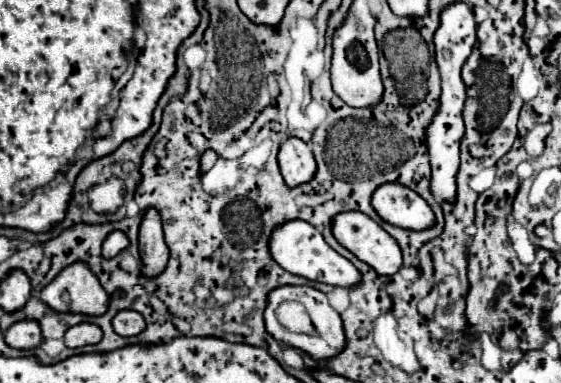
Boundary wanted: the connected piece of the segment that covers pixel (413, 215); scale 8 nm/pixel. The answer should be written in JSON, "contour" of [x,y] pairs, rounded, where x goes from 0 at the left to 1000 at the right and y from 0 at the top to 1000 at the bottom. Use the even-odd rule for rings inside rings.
{"contour":[[[686,475],[676,486],[661,512],[661,538],[686,580],[725,601],[765,595],[775,574],[765,533],[743,501],[711,486],[708,475]]]}

